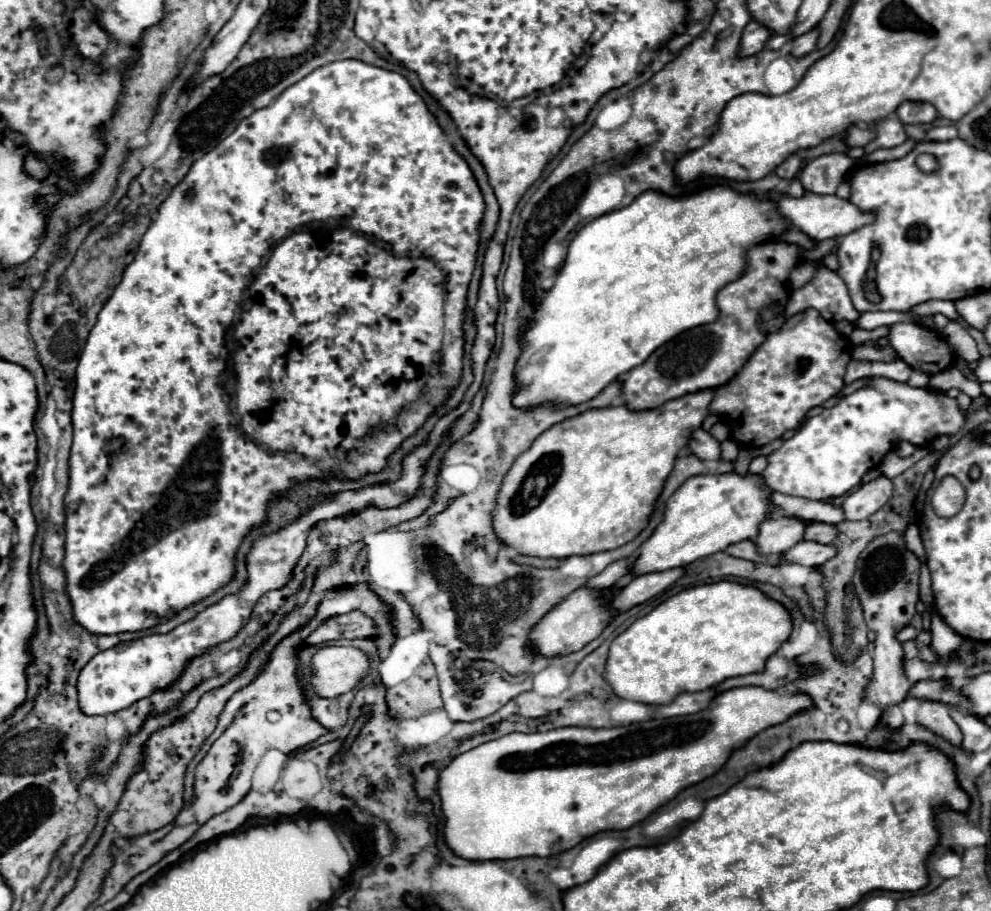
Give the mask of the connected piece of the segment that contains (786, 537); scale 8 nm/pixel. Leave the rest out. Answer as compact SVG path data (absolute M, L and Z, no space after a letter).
M765 520L761 522L753 544L761 556L777 556L803 540L805 526L807 524L797 524L797 520Z

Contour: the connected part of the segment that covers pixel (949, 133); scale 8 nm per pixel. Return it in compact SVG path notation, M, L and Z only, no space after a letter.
M954 125L934 126L926 133L924 141L946 141L958 137L958 130Z

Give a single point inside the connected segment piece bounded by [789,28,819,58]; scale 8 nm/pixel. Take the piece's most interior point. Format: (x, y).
(803, 45)

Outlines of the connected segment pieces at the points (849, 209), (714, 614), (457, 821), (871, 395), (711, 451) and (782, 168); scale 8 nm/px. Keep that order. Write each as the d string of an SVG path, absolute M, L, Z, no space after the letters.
M805 192L799 198L793 198L789 194L781 194L777 200L777 210L785 220L789 220L789 224L793 228L807 234L813 242L821 242L821 240L835 238L835 236L845 236L845 234L853 232L855 228L861 228L863 224L873 220L873 214L861 212L849 200L841 200L837 196L819 196L815 192Z
M729 580L701 584L667 598L653 612L637 618L625 632L621 632L609 646L603 678L613 688L613 694L623 700L653 706L669 704L677 692L701 692L713 688L713 684L719 684L721 680L757 672L757 668L761 668L761 664L777 652L789 634L791 618L787 610L757 588L741 586Z
M733 688L729 692L723 692L721 696L715 696L711 704L693 714L693 716L679 716L673 720L645 720L639 724L629 724L629 726L615 726L615 728L555 728L549 732L535 732L535 734L523 734L523 732L511 732L507 736L501 736L497 740L485 742L469 752L463 752L455 756L441 772L437 780L437 792L441 798L441 814L445 818L443 826L443 838L445 844L453 850L455 856L465 858L465 860L507 860L507 858L523 858L523 856L555 856L559 852L565 852L585 838L595 836L597 832L603 830L625 830L633 824L643 822L649 814L653 814L659 806L675 798L681 790L687 786L693 786L709 776L713 776L729 758L733 748L739 748L745 744L751 736L757 732L781 724L789 718L789 712L797 712L805 700L797 700L793 692L785 694L775 694L775 692L765 692L765 688Z
M871 376L869 382L853 394L841 398L835 406L823 408L817 416L807 418L801 428L783 442L783 446L767 456L767 468L759 474L765 488L789 496L807 500L823 500L829 496L843 496L861 484L867 470L877 468L883 456L897 448L899 442L907 440L915 446L929 446L937 436L953 436L965 422L965 412L959 410L957 402L945 392L929 388L913 388L903 382L895 382L881 376Z
M697 428L691 432L687 448L701 460L719 460L719 454L721 454L719 442L703 428Z
M789 156L783 164L779 164L775 168L775 174L779 178L787 178L787 180L793 180L801 170L801 158L799 156Z

